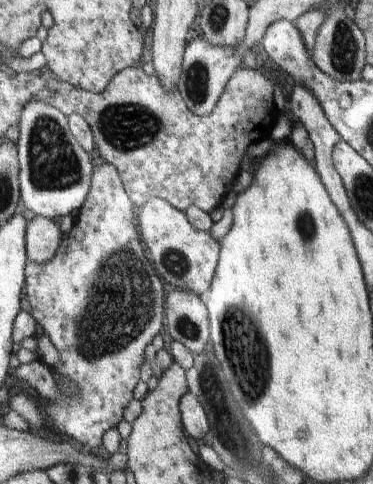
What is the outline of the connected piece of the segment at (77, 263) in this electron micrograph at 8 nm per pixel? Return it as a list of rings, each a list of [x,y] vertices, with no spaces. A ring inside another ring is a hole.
[[[101,163],[101,165],[97,165],[95,169],[93,169],[93,173],[91,173],[91,181],[89,181],[89,193],[87,193],[87,197],[85,197],[85,201],[83,201],[83,205],[79,207],[79,213],[77,213],[77,217],[73,219],[75,223],[73,223],[73,227],[71,227],[71,231],[69,233],[65,233],[63,237],[61,237],[61,241],[59,241],[59,247],[57,247],[57,251],[55,251],[55,255],[47,261],[47,263],[33,263],[33,261],[27,261],[25,263],[25,297],[27,297],[27,305],[29,305],[29,309],[31,309],[31,317],[33,317],[33,321],[43,329],[43,333],[49,337],[49,341],[51,341],[51,345],[55,347],[55,351],[59,353],[59,365],[57,367],[53,367],[53,373],[57,371],[61,377],[65,377],[69,383],[71,383],[71,389],[75,389],[77,393],[61,393],[61,389],[57,389],[59,391],[59,395],[61,395],[61,399],[59,401],[47,401],[47,423],[49,423],[49,427],[51,429],[55,429],[55,431],[61,431],[61,435],[63,437],[71,437],[73,441],[77,441],[77,443],[81,443],[83,447],[89,447],[89,451],[91,453],[95,453],[95,455],[99,455],[99,453],[103,453],[103,433],[105,431],[109,431],[109,429],[115,429],[117,427],[117,423],[123,419],[123,409],[129,405],[129,401],[133,399],[133,389],[137,387],[137,383],[141,381],[141,363],[143,363],[143,357],[145,357],[145,347],[153,341],[153,337],[155,335],[159,335],[159,331],[163,329],[163,305],[165,305],[165,297],[163,297],[163,285],[161,285],[161,281],[159,281],[159,277],[153,273],[153,267],[151,267],[151,263],[149,263],[149,257],[147,257],[147,253],[145,253],[145,247],[141,245],[141,237],[139,237],[139,229],[137,229],[137,225],[133,223],[133,203],[129,201],[129,197],[127,197],[127,193],[125,193],[125,189],[123,189],[123,183],[121,183],[121,179],[119,179],[119,173],[115,171],[115,167],[111,167],[109,163]]]

